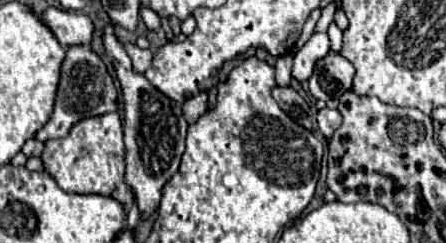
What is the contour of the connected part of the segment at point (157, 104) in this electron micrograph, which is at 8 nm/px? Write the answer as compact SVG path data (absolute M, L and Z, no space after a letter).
M107 23L101 33L101 41L105 47L107 57L111 59L117 79L121 83L121 93L125 101L125 147L127 147L127 171L125 181L131 187L141 217L149 217L161 201L161 189L163 185L173 177L173 173L179 169L181 155L185 151L185 131L187 121L183 117L181 105L165 97L159 89L155 89L143 75L135 73L131 67L131 59L123 47L123 43L115 37L113 25Z

